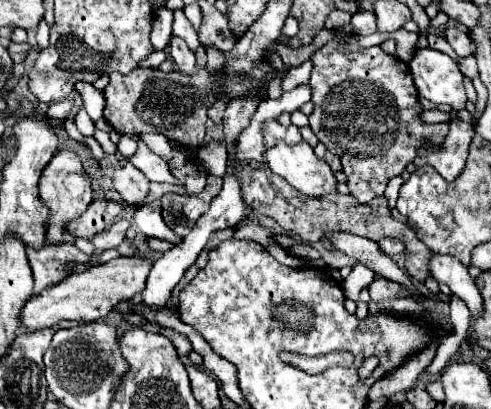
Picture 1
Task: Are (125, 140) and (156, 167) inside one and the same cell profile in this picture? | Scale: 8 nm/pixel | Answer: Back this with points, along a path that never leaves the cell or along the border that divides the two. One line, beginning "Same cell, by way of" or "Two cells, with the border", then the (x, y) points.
Two cells, with the border (128, 160), (129, 157), (135, 155), (135, 151), (137, 151), (137, 147), (139, 147), (140, 140)

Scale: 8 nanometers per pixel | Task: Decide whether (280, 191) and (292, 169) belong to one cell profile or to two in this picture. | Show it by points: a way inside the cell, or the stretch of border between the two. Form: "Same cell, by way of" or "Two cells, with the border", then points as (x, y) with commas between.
Two cells, with the border (267, 165), (274, 174), (280, 175), (291, 187), (294, 187), (294, 190), (300, 191), (303, 195), (308, 195), (309, 197)

